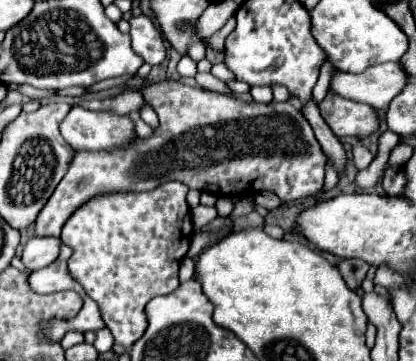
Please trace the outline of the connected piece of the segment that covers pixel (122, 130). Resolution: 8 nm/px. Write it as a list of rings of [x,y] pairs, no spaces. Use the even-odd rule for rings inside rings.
[[[72,107],[66,119],[60,123],[60,133],[64,141],[74,151],[112,151],[112,149],[124,149],[132,141],[138,139],[136,127],[128,115],[118,115],[112,111],[88,111],[82,107]]]

